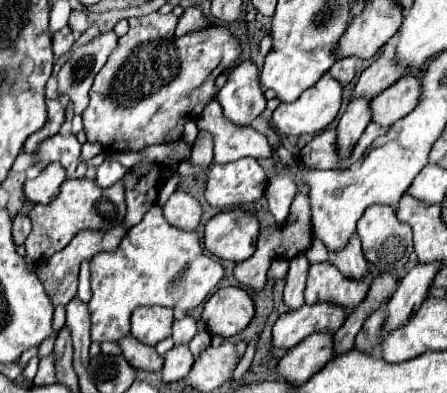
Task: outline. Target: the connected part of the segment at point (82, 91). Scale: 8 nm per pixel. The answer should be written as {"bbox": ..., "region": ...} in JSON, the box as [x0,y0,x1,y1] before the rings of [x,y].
{"bbox":[58,32,118,114],"region":[[[106,32],[90,40],[88,44],[74,48],[66,64],[58,72],[58,96],[68,96],[74,114],[82,114],[88,106],[88,92],[94,76],[108,60],[110,52],[116,48],[118,36]]]}

